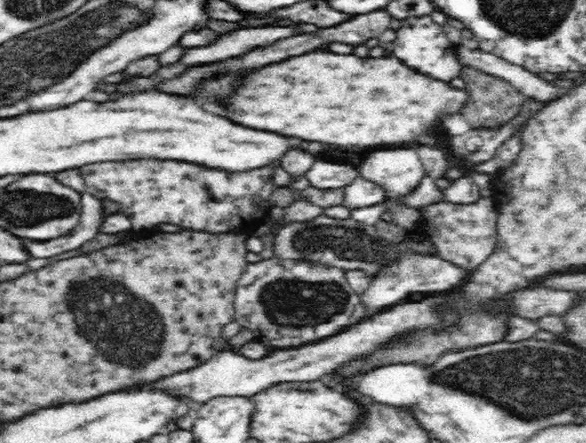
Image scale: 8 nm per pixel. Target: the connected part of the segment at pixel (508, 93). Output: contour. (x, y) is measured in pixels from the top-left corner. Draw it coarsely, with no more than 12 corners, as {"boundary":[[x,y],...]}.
{"boundary":[[463,69],[471,101],[461,111],[475,129],[497,129],[527,97],[508,81]]}

